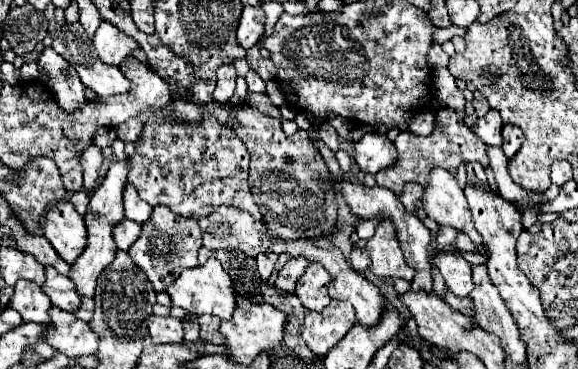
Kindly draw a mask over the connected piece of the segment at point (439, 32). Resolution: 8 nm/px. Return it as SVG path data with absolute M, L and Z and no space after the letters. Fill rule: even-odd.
M451 25L447 28L437 28L433 33L434 43L442 45L450 41L455 35L464 37L467 29Z

